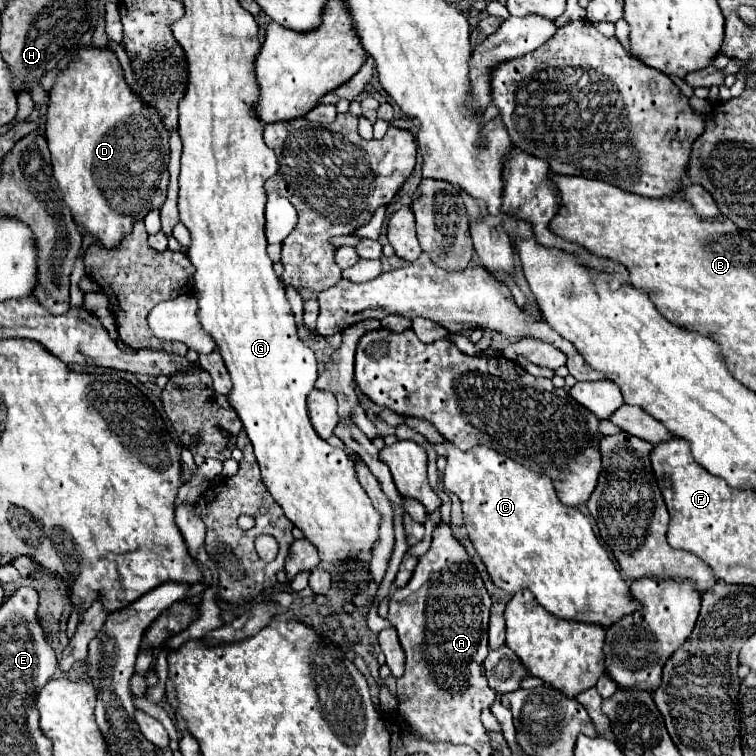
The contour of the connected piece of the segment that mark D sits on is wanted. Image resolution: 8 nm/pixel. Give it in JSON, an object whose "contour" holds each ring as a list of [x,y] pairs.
{"contour":[[[81,47],[77,49],[77,53],[73,55],[73,61],[69,63],[69,67],[57,77],[55,85],[49,91],[51,95],[51,103],[47,109],[47,125],[45,125],[45,137],[49,143],[49,151],[51,151],[51,165],[53,165],[53,177],[63,193],[63,203],[71,209],[71,215],[75,219],[75,223],[89,235],[95,235],[95,241],[101,243],[105,249],[115,249],[119,247],[119,243],[123,241],[123,237],[127,233],[131,233],[133,225],[137,221],[143,221],[145,215],[151,209],[159,209],[165,203],[167,197],[167,183],[169,183],[169,173],[167,173],[167,163],[169,163],[169,133],[165,131],[161,117],[155,115],[155,111],[147,105],[143,105],[143,101],[139,101],[139,97],[133,97],[125,77],[123,77],[123,69],[117,61],[117,57],[109,51],[109,49],[95,49],[95,47]]]}

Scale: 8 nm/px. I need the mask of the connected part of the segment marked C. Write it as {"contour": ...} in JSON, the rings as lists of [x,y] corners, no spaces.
{"contour":[[[445,441],[445,449],[447,467],[443,471],[443,487],[459,497],[469,539],[485,563],[487,573],[491,571],[491,579],[497,587],[511,595],[527,587],[549,613],[561,619],[599,623],[603,627],[609,627],[623,615],[639,609],[639,603],[629,595],[629,587],[617,571],[610,550],[597,539],[591,521],[577,507],[565,507],[559,501],[547,475],[533,473],[485,445],[461,451]]]}

